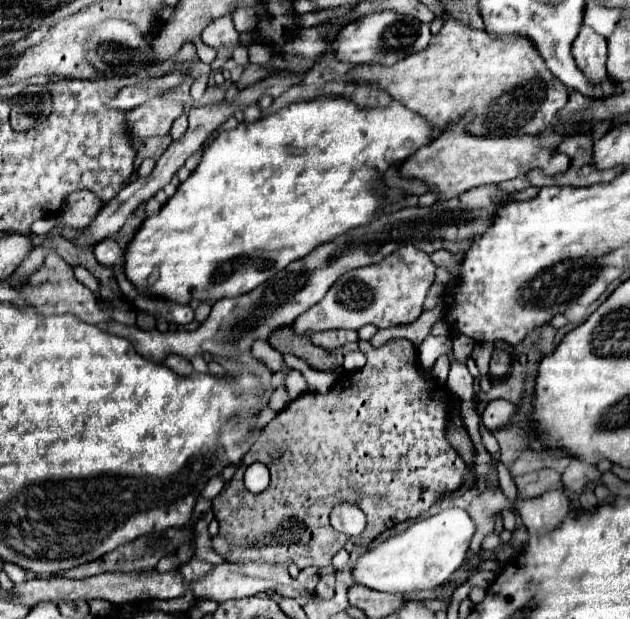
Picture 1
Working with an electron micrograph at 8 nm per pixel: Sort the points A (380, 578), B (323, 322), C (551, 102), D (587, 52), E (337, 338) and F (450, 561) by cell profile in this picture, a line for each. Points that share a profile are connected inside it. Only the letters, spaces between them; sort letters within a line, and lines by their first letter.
A F
B
C
D
E

